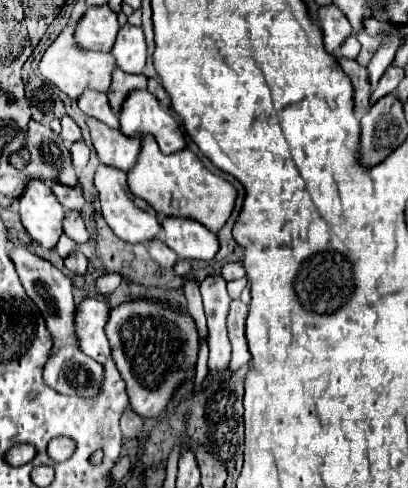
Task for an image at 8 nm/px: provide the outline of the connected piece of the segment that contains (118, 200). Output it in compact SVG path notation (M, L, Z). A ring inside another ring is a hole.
M98 166L96 176L94 176L94 186L98 190L98 200L102 206L102 216L106 220L106 224L112 228L112 232L126 240L126 242L146 242L152 240L160 234L160 222L158 222L158 214L152 210L152 206L148 206L144 200L140 200L138 196L134 196L128 190L126 184L126 172L124 170L116 170L112 166Z

